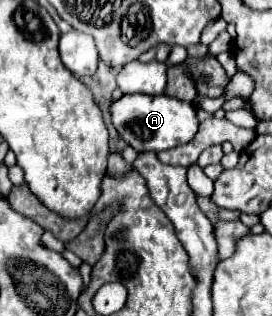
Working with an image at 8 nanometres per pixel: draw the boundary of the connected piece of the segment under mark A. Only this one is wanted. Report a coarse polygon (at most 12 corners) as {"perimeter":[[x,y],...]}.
{"perimeter":[[123,95],[111,107],[135,151],[189,143],[193,103],[169,95]]}

